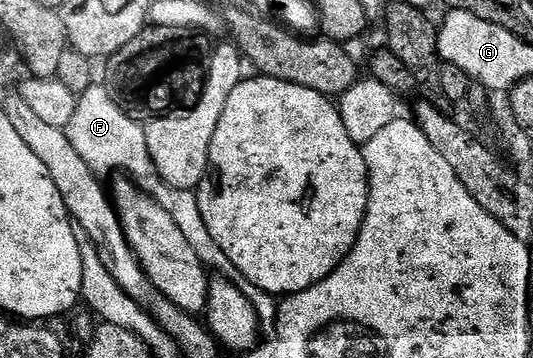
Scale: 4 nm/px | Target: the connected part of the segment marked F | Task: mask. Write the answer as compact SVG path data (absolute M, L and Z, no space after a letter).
M94 84L76 99L74 117L66 127L66 133L70 144L74 144L78 156L82 156L86 164L90 164L90 168L97 176L123 172L131 178L145 194L152 195L158 204L162 204L162 208L166 208L166 212L170 212L170 216L174 216L174 224L182 228L186 240L190 240L194 252L198 252L198 256L209 271L219 272L224 276L231 275L233 269L230 260L226 252L222 252L222 248L214 244L214 236L210 236L210 228L206 228L206 220L202 220L202 212L198 208L195 193L191 190L175 190L160 179L154 168L154 160L150 160L150 148L146 148L144 126L136 123L137 119L117 101L113 91L107 85L104 86Z

